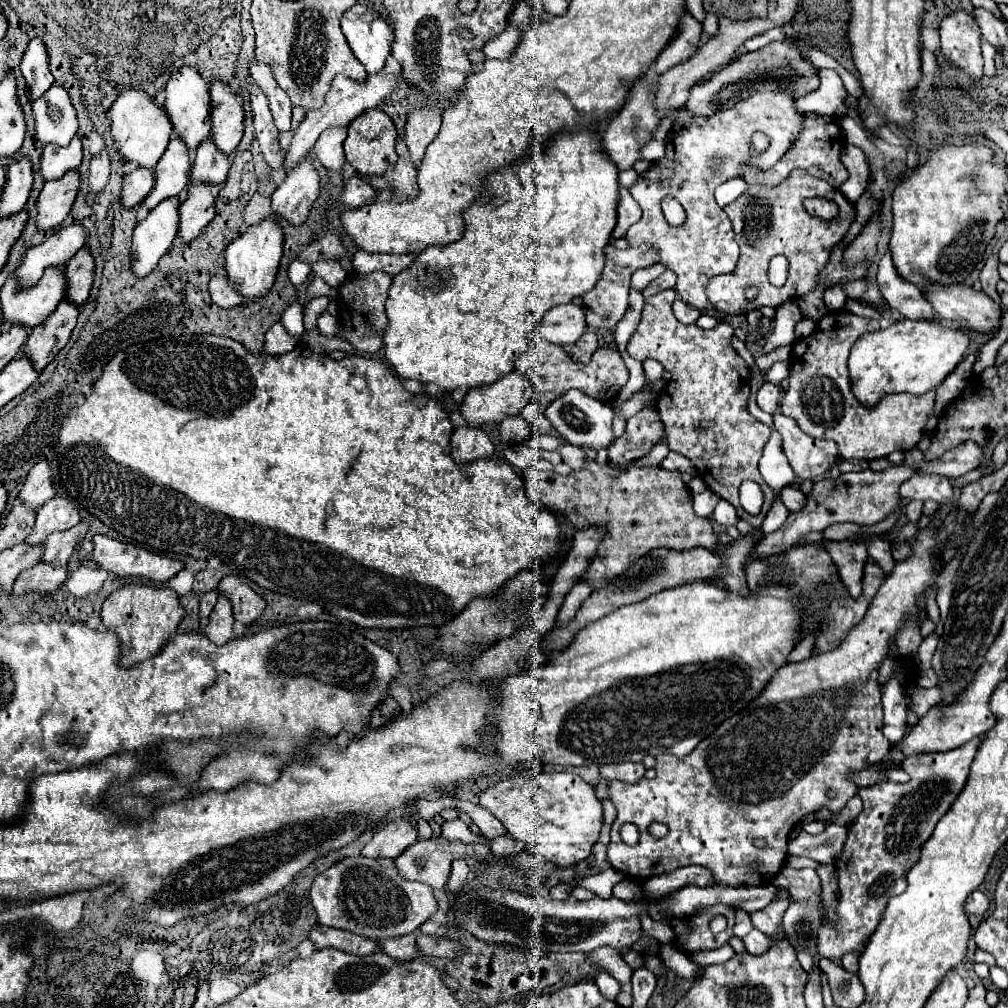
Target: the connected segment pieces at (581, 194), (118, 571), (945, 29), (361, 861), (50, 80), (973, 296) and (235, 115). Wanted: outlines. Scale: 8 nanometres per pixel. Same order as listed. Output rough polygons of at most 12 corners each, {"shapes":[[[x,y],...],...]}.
{"shapes":[[[594,130],[486,180],[394,276],[384,354],[494,384],[592,290],[618,168]],[[108,536],[92,538],[92,560],[120,578],[168,582],[182,562]],[[959,10],[942,20],[940,52],[982,80],[981,31]],[[342,858],[310,900],[322,926],[412,934],[438,908],[394,860]],[[30,40],[22,58],[32,100],[54,84],[46,44]],[[966,284],[928,286],[946,322],[990,334],[1004,310]],[[214,80],[212,138],[232,154],[244,134],[244,98]]]}

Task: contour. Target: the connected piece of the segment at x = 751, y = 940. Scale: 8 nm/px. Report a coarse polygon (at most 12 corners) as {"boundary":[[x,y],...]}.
{"boundary":[[758,930],[746,934],[746,952],[764,954],[768,950],[768,936]]}

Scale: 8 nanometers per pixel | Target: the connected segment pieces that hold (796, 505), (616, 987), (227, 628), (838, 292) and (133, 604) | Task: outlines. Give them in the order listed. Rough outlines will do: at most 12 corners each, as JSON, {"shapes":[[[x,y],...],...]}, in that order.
{"shapes":[[[790,484],[782,490],[782,502],[790,512],[806,506],[806,496]],[[608,972],[598,974],[596,986],[602,996],[614,1000],[620,992]],[[218,596],[218,602],[202,630],[218,646],[234,640],[232,606]],[[840,284],[826,288],[828,310],[842,310],[846,296]],[[130,584],[102,604],[120,668],[156,656],[184,610],[172,588]]]}

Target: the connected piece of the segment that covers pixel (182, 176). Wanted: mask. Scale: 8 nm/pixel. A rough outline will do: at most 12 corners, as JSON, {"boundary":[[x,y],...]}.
{"boundary":[[172,136],[154,166],[156,186],[144,200],[152,210],[190,182],[190,152]]}

